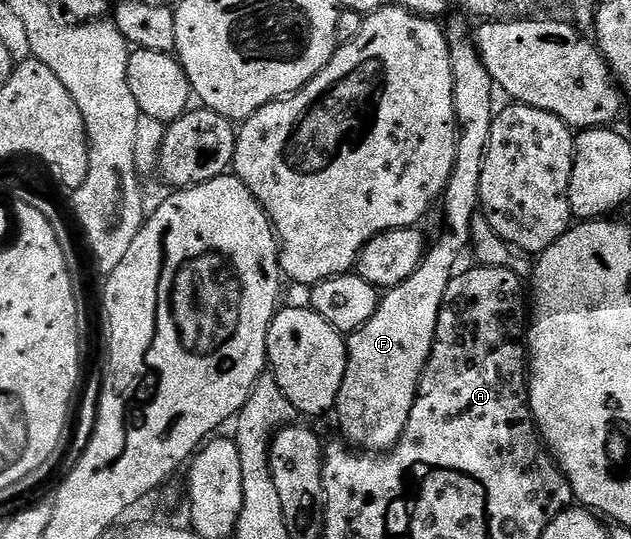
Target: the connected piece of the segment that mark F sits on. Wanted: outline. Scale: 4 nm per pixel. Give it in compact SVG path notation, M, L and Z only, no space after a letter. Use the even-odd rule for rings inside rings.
M462 17L452 18L450 25L445 26L452 59L452 99L458 120L458 146L452 175L440 198L442 230L435 241L433 238L416 271L395 289L381 294L376 315L372 315L364 327L349 334L346 343L346 370L336 414L342 424L341 436L362 451L377 454L389 451L402 437L418 394L418 381L432 355L444 291L448 291L448 283L456 275L462 252L471 248L473 219L480 213L480 171L484 171L486 148L492 135L496 86L474 46L471 26L466 26L467 18Z

